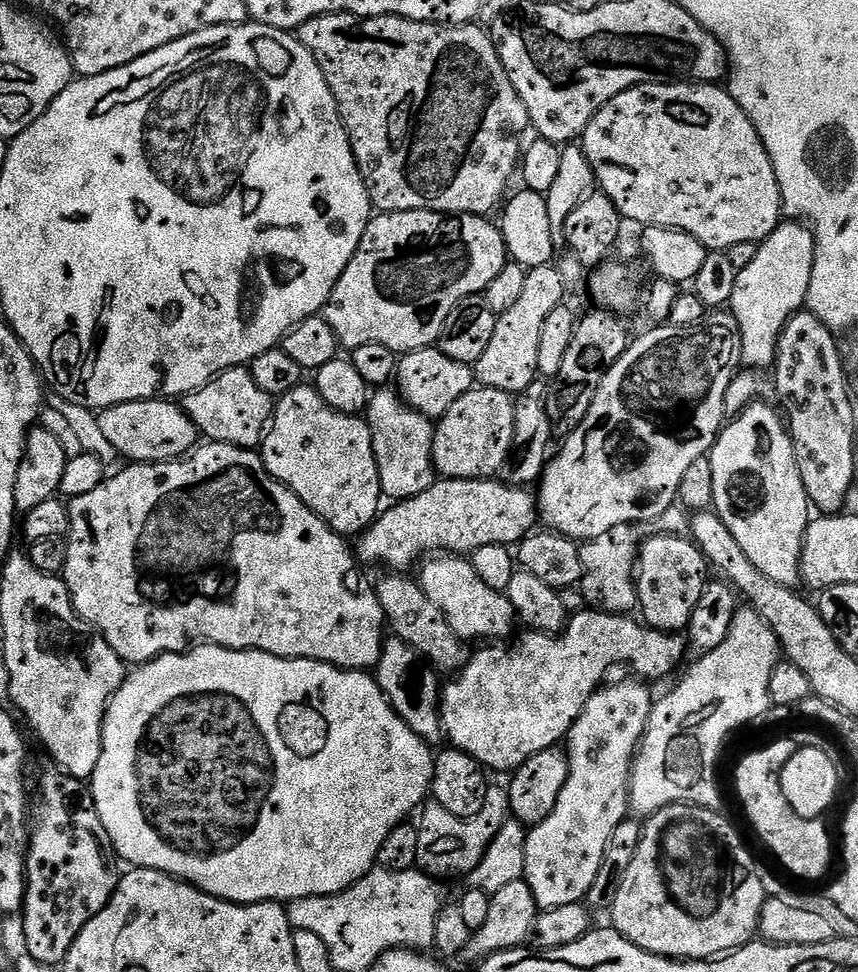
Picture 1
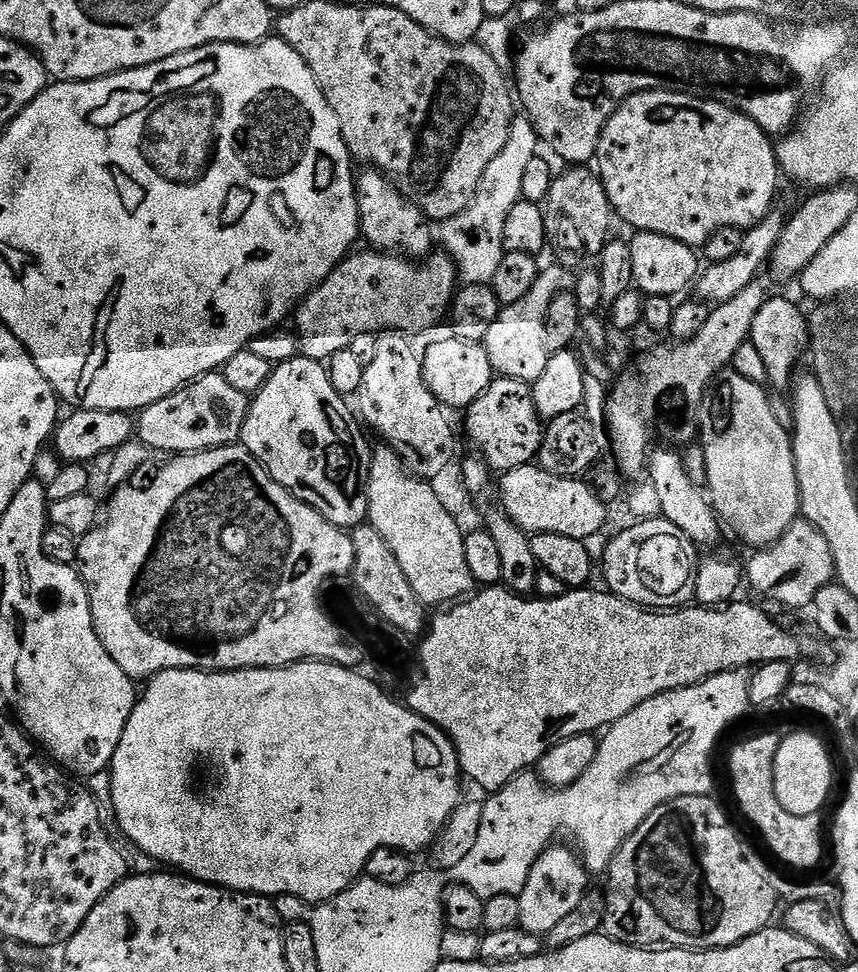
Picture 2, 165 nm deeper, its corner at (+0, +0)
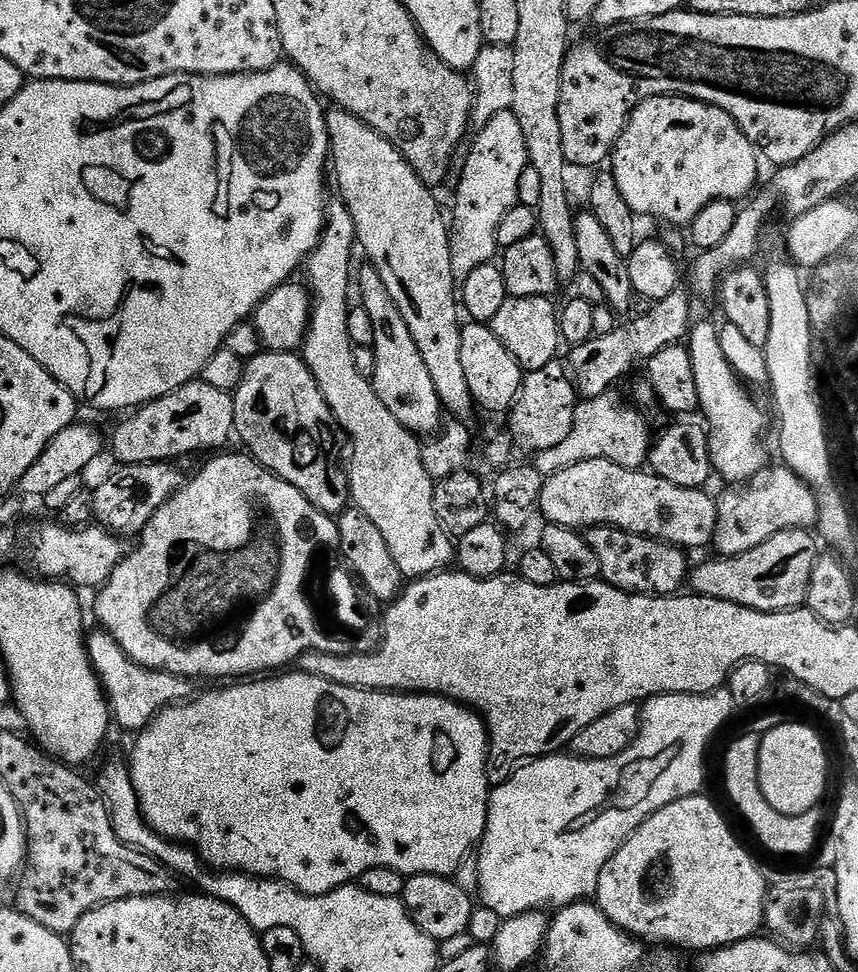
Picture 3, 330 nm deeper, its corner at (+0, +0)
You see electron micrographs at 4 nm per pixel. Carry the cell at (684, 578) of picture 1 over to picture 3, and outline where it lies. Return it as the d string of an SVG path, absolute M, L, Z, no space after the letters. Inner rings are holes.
M590 528L583 538L598 557L600 575L605 584L613 584L623 592L638 592L653 596L676 594L685 587L690 572L690 563L685 549L675 548L672 544L663 544L660 540L651 540L648 536L635 536L623 532L621 528Z

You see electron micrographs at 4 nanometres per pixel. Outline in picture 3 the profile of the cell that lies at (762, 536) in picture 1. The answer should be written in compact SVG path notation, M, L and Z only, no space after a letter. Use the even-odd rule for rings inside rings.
M697 319L686 337L694 385L698 392L698 412L704 415L702 420L706 425L713 469L719 475L721 472L728 482L747 482L759 476L766 467L764 444L760 441L760 435L764 432L764 416L759 406L748 397L749 389L722 354L719 334L720 329L716 324Z

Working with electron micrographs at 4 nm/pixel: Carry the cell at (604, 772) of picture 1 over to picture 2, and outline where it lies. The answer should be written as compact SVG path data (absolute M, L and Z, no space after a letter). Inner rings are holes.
M553 846L547 848L544 853L536 859L534 866L530 870L530 878L526 878L526 886L520 891L520 923L519 927L525 932L533 932L541 938L547 937L550 930L554 930L554 926L558 926L558 922L562 922L562 918L566 918L570 914L574 914L574 910L582 902L582 898L590 890L590 873L584 867L583 859L571 847Z

